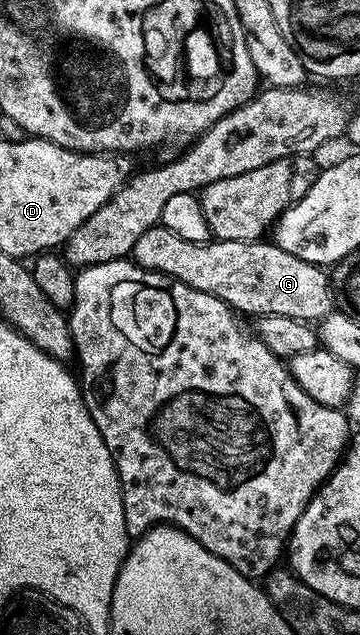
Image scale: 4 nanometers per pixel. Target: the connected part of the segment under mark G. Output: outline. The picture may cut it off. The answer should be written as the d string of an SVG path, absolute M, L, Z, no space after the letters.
M159 224L148 228L148 232L136 240L132 258L146 270L167 274L169 278L224 300L243 316L292 316L314 324L327 318L336 306L331 275L321 266L300 260L300 256L292 252L284 252L273 240L193 242Z

